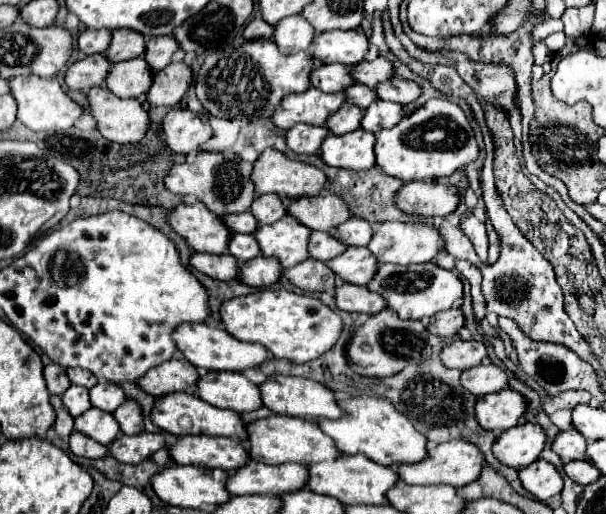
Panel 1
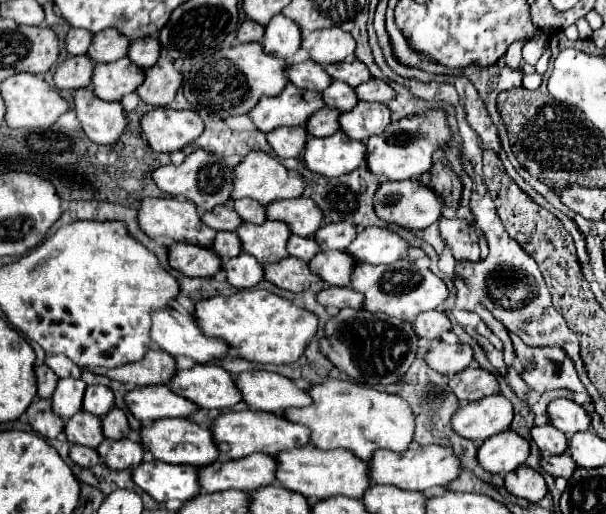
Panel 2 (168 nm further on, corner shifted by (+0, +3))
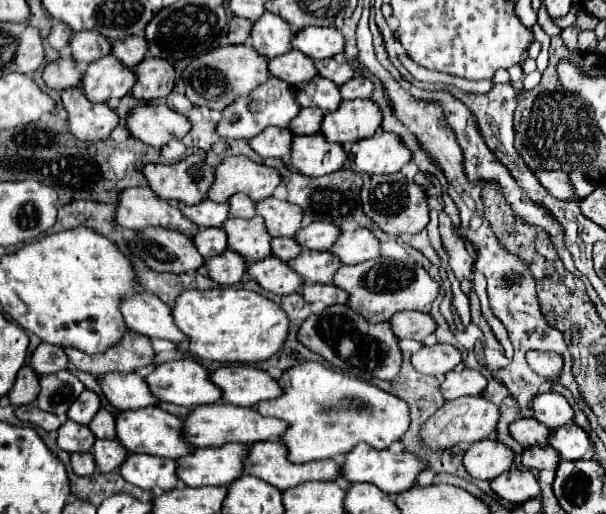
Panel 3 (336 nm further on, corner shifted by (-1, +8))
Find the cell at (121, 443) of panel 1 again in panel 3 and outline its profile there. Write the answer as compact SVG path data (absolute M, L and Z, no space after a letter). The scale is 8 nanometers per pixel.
M97 440L91 452L95 456L99 472L103 474L119 468L121 462L125 462L125 458L129 456L127 448L119 440Z

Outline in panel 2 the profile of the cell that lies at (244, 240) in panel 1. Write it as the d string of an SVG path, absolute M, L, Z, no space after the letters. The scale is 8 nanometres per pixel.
M216 233L216 243L212 243L212 251L218 257L236 257L242 253L242 243L234 233Z

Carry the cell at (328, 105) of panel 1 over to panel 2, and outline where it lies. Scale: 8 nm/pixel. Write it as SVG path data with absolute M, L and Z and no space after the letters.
M286 83L284 93L276 97L264 97L248 117L254 121L256 129L268 133L276 127L304 127L308 117L324 107L324 101L316 91L298 89L292 83Z

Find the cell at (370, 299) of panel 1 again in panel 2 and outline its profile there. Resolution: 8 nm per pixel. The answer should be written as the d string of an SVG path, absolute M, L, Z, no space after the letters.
M326 287L316 295L316 301L320 305L332 305L332 307L352 307L352 309L360 309L364 295L348 289L348 287Z

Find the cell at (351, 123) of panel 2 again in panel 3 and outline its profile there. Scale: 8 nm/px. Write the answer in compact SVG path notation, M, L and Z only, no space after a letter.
M369 98L343 100L335 112L325 114L321 132L329 142L353 144L363 138L371 138L381 126L381 108Z

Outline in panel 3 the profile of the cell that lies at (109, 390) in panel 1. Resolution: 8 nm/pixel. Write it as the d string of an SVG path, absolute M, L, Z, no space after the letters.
M85 388L81 396L71 404L67 416L79 424L89 424L99 408L101 408L101 398L93 390Z

